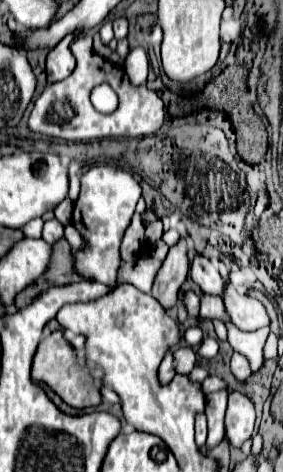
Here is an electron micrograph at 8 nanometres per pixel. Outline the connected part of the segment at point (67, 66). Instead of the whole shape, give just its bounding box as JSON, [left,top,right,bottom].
[47,31,81,84]

